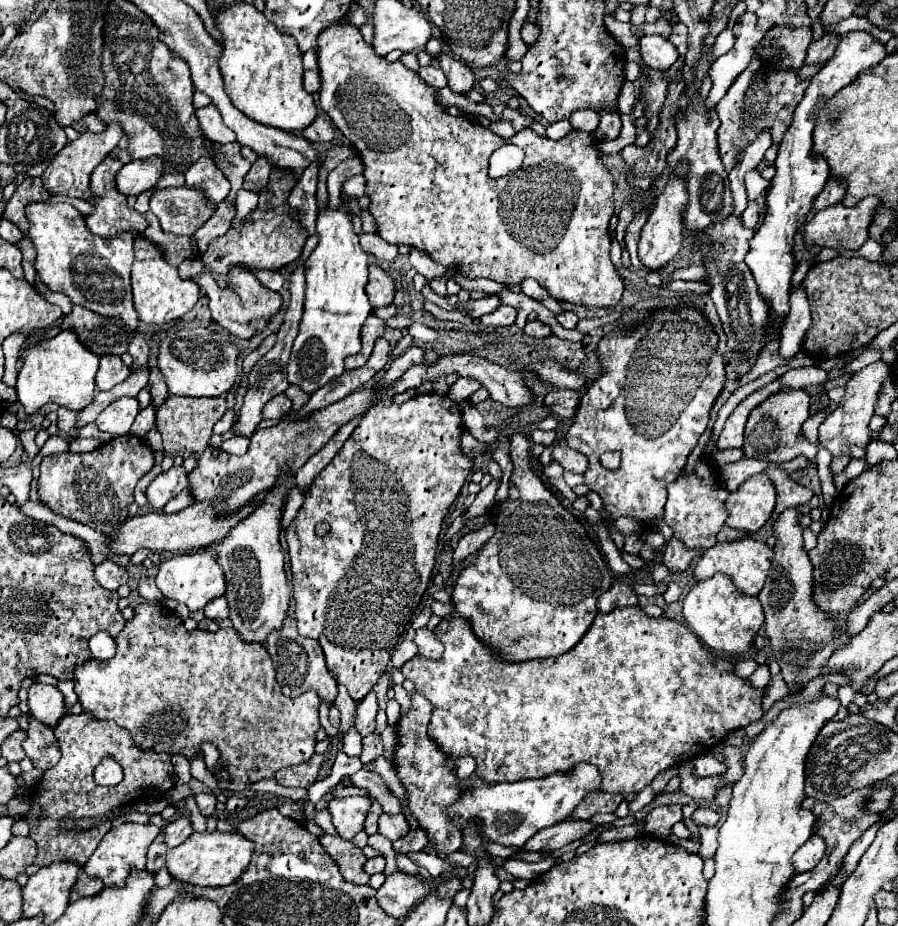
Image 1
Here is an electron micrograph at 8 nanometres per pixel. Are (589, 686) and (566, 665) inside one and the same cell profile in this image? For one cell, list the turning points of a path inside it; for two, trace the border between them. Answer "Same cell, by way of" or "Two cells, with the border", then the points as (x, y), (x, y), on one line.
Same cell, by way of (578, 674)

